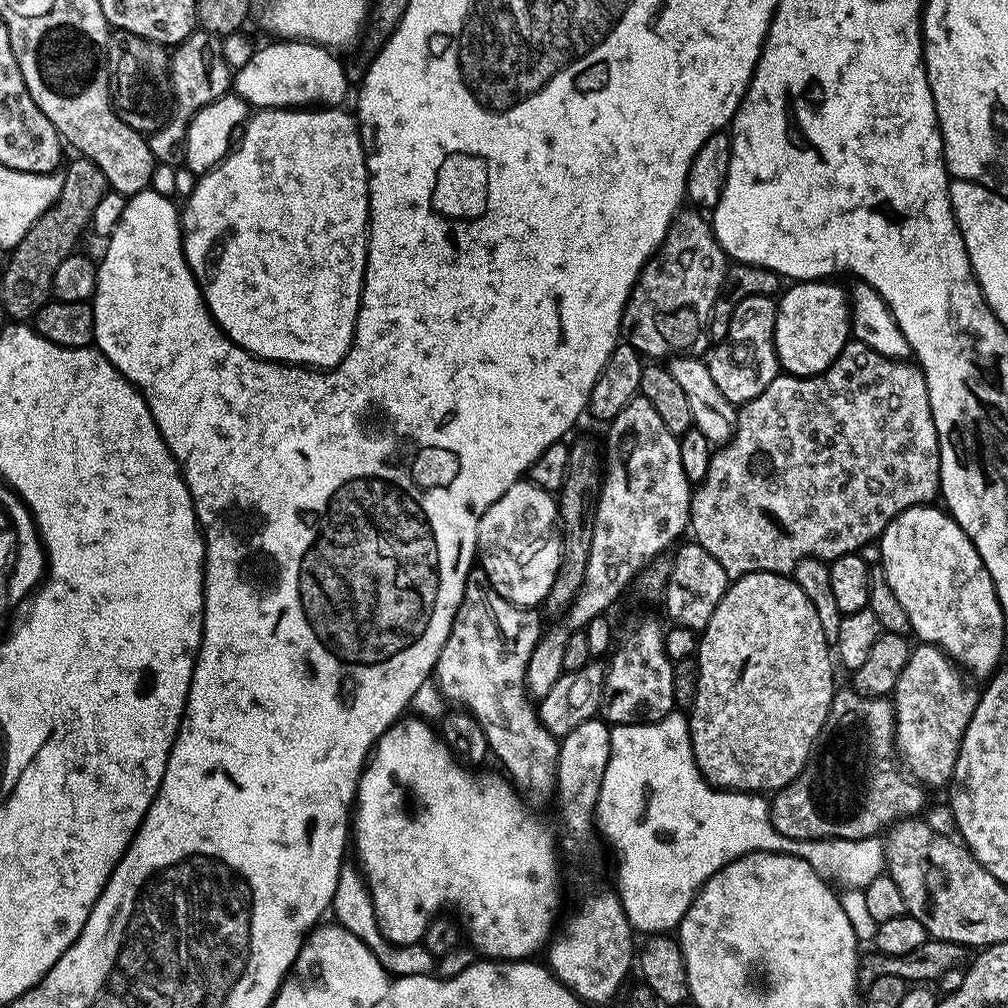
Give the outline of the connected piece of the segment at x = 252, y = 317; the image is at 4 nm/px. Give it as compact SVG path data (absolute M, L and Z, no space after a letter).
M313 106L311 108L261 108L253 111L243 125L234 147L220 164L214 166L208 173L201 175L192 193L188 196L184 208L180 212L180 231L184 238L184 257L190 270L196 276L200 292L208 307L208 313L216 319L216 325L229 336L242 350L259 360L271 360L281 366L303 366L309 370L331 370L344 361L344 355L352 348L352 336L356 333L356 319L360 309L360 299L364 289L364 271L368 261L368 167L364 161L364 143L360 140L360 126L355 115L352 116L340 106Z

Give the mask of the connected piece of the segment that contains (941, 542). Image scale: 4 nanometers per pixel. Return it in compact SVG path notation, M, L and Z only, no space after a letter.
M919 504L898 514L886 526L878 541L884 581L894 590L898 602L910 618L910 632L917 641L937 644L965 673L987 678L1001 667L1000 655L1004 652L1004 624L1006 617L998 602L994 582L972 545L972 539L958 526L958 522L940 506Z

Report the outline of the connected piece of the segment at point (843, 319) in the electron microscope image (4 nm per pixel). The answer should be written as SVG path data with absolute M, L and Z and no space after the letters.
M827 279L823 280L806 280L803 282L796 282L791 285L792 289L788 293L785 291L783 295L779 297L776 306L776 329L774 330L774 342L776 343L776 355L774 357L775 363L781 364L783 371L790 376L816 376L819 372L824 372L830 367L832 363L838 358L838 354L845 346L848 345L850 339L850 333L852 331L852 310L850 307L850 296L847 291L844 292L838 285L832 284L836 282L829 282Z

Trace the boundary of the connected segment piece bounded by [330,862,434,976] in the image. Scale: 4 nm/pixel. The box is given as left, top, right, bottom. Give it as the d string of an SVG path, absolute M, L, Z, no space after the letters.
M352 862L345 863L338 874L338 886L334 886L334 898L330 909L335 923L343 925L354 938L366 942L366 946L378 958L378 962L385 968L390 976L426 976L433 971L434 957L430 950L426 950L423 943L397 946L391 944L382 934L376 921L376 911L372 905L372 896L368 893L367 883L357 865Z

